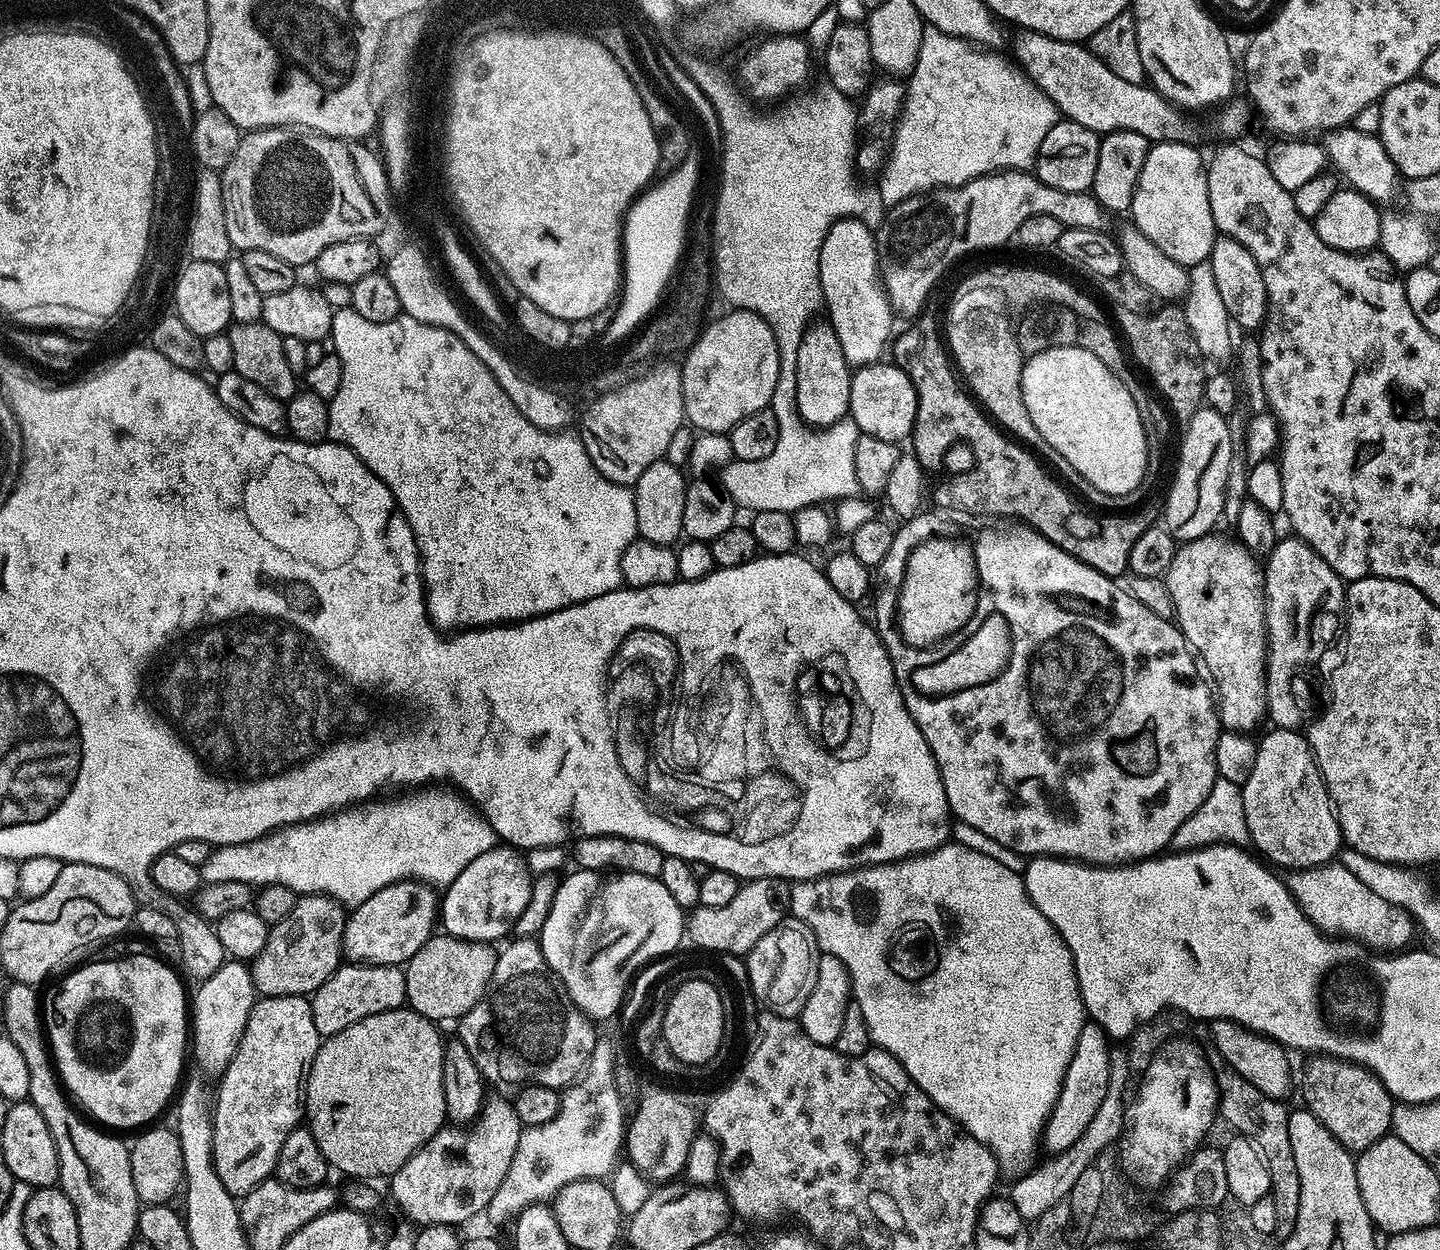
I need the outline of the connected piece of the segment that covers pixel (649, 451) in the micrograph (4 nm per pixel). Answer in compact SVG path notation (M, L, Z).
M660 368L641 380L633 379L626 386L625 392L619 389L610 390L599 397L591 405L592 409L584 416L584 432L582 439L596 469L612 481L613 484L625 486L635 485L638 479L654 462L665 459L669 455L668 447L679 428L685 427L684 391L682 390L681 369Z

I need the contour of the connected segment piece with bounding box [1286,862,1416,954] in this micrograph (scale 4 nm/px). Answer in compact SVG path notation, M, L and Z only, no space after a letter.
M1329 862L1319 868L1303 868L1287 877L1288 889L1298 902L1302 914L1321 932L1333 938L1349 938L1359 941L1371 949L1395 953L1407 949L1413 934L1415 921L1400 907L1394 907L1378 898L1374 890L1356 878L1343 864Z

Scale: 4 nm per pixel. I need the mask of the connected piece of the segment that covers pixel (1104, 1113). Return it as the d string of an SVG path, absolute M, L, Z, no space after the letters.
M1109 1084L1106 1098L1102 1098L1102 1106L1098 1106L1098 1114L1090 1118L1090 1126L1082 1130L1082 1138L1070 1146L1070 1150L1059 1153L1049 1164L1044 1164L1034 1172L1028 1173L1012 1188L1010 1199L1016 1208L1021 1219L1025 1222L1033 1222L1040 1215L1045 1214L1055 1204L1063 1205L1072 1192L1074 1182L1082 1175L1082 1170L1093 1167L1094 1156L1103 1150L1117 1143L1121 1132L1124 1131L1124 1117L1126 1115L1126 1104L1122 1099L1122 1088L1118 1084Z

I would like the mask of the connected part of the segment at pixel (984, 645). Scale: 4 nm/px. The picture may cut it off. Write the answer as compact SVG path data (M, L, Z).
M1000 615L985 616L979 623L981 624L977 628L971 629L968 644L965 644L963 649L959 649L956 655L940 661L940 664L924 666L916 672L914 683L919 689L923 689L925 696L933 698L949 696L961 688L982 686L1004 671L1012 648L1012 635L1009 632L1008 623L1004 616Z

